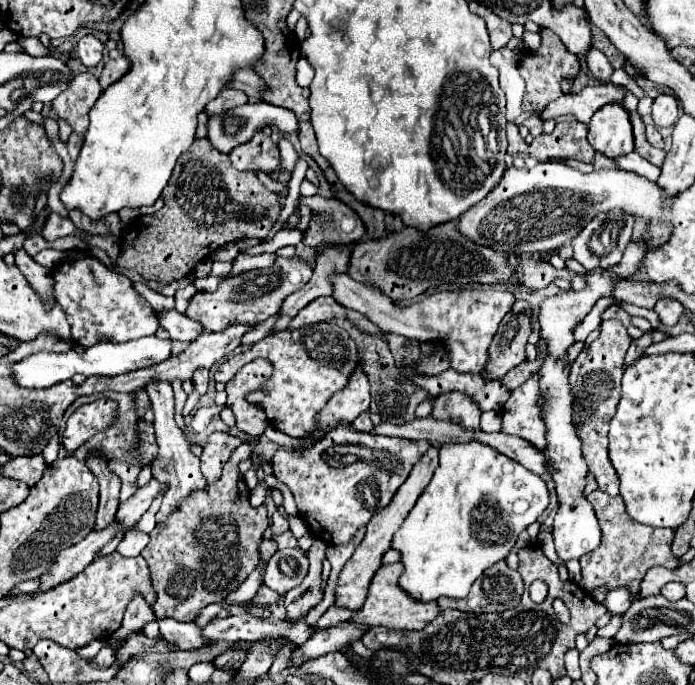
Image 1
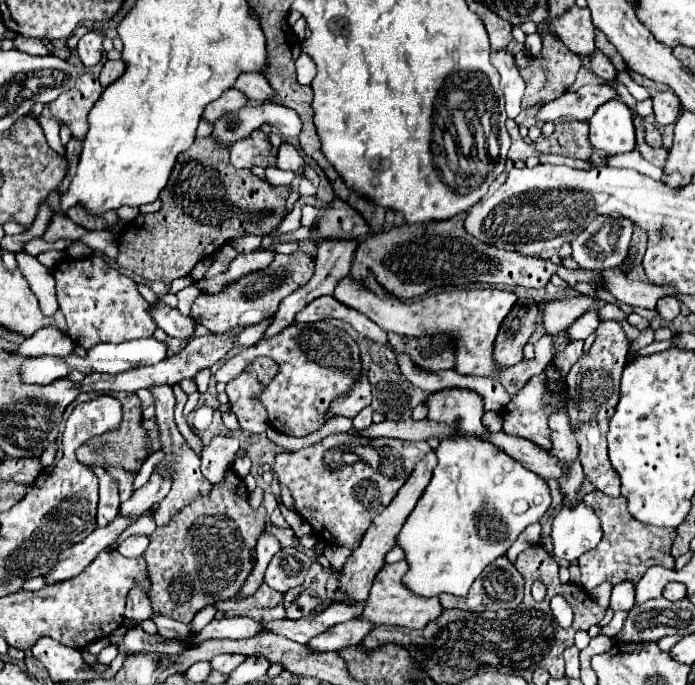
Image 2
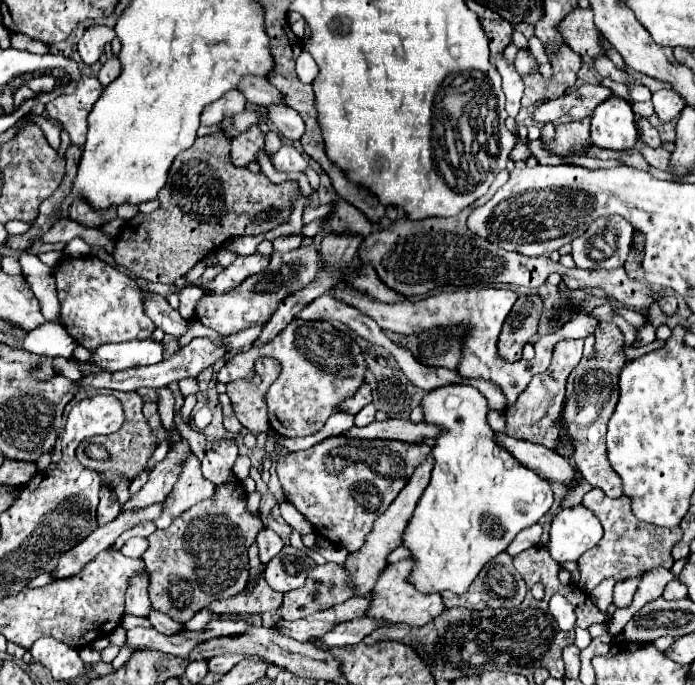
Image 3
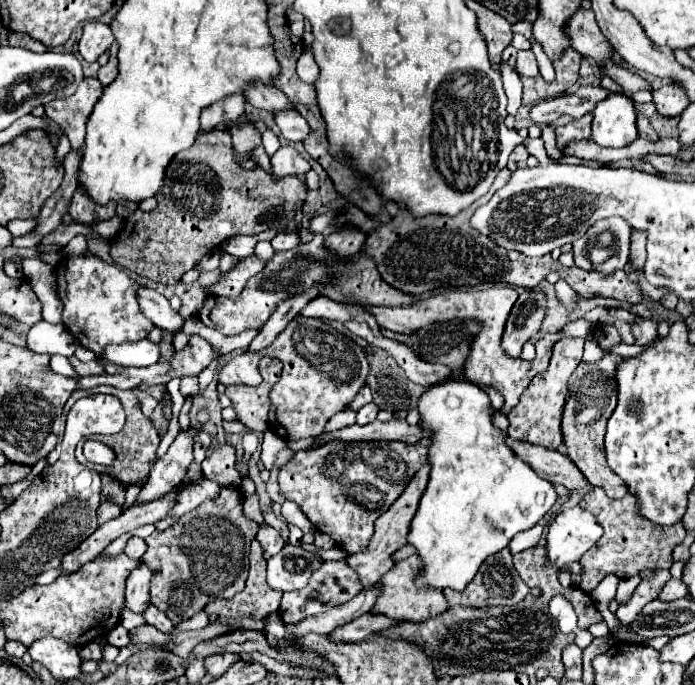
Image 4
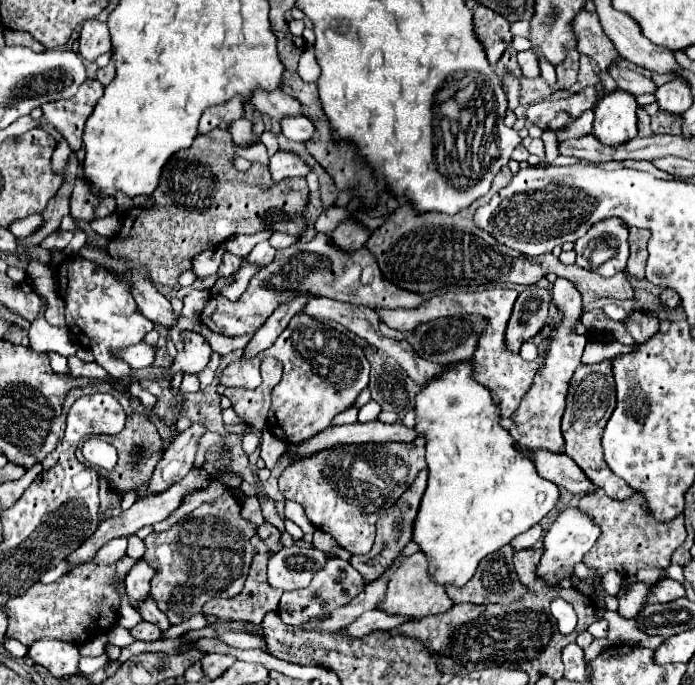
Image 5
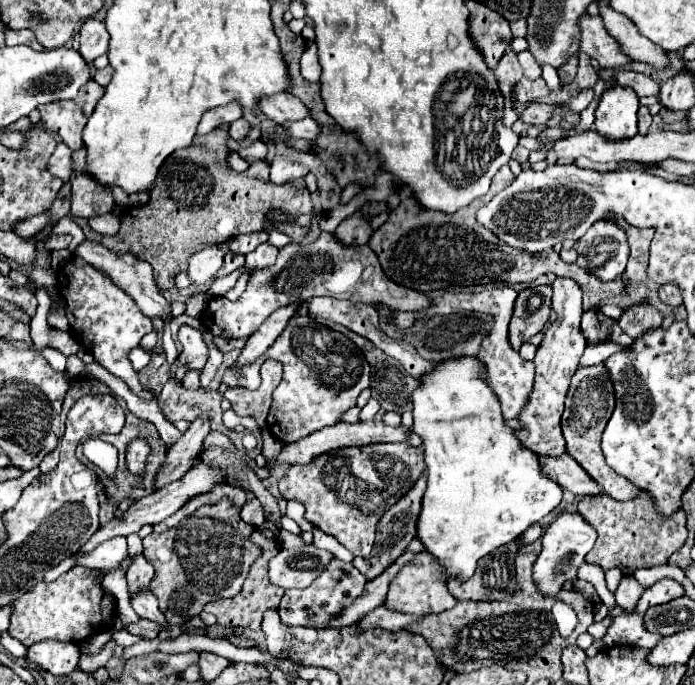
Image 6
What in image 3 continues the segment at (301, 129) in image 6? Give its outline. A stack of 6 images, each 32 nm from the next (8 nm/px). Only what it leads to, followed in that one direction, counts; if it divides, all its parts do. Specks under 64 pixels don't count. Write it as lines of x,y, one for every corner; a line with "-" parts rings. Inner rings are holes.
270,106
268,114
286,140
294,142
294,140
302,138
306,126
304,126
304,120
300,118
300,114
296,114
296,110
292,110
288,106

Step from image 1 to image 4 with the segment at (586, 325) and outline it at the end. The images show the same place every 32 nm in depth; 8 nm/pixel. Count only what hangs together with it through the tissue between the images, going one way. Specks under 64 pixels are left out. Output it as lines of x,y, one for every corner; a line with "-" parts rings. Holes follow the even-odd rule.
491,285
484,289
449,290
444,294
436,294
436,296
424,298
424,300
418,300
414,306
396,306
396,308
366,306
366,310
370,310
376,316
380,326
394,330
394,332
402,332
402,334
416,332
418,328
428,326
428,324
438,322
438,320
454,320
454,318
456,320
466,320
466,318
480,320
482,330
472,344
472,352
464,362
464,370
466,370
468,380
478,382
478,384
486,384
486,386
496,386
496,390
504,398
504,406
500,412
506,416
508,412
512,412
512,406
516,406
516,402
520,402
520,396
530,386
532,378
548,366
552,344
556,340
560,340
564,336
586,338
595,330
594,324
584,320
584,318
579,318
566,324
560,331
546,334
541,338
535,344
536,357
532,362
526,362
522,358
508,358
508,354
504,354
504,350
500,348
500,338
504,334
504,322
508,320
508,314
512,310
516,298
518,298
518,292
514,288
498,288
496,285

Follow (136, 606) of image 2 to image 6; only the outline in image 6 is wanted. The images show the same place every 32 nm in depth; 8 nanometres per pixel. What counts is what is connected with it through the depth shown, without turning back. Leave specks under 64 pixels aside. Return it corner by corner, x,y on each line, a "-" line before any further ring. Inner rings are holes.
144,554
130,556
130,566
126,570
130,592
138,592
142,588
148,588
152,576
154,576
154,566
148,562
148,558

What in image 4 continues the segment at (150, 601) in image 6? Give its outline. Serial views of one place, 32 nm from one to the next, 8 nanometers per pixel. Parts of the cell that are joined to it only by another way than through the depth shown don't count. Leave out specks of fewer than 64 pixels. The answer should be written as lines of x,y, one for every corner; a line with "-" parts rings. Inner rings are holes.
148,604
148,610
144,610
144,620
148,622
148,624
152,624
152,626
156,626
160,632
172,632
172,628
174,628
174,624
168,620
168,616
164,614
164,612
160,612
160,610
156,610
156,606
152,606
152,604

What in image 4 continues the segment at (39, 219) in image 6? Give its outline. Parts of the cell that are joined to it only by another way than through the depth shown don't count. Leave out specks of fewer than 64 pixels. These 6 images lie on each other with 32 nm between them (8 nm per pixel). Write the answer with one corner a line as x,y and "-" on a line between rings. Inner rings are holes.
38,217
29,218
26,220
15,219
10,221
6,228
13,237
23,236
30,233
38,224

